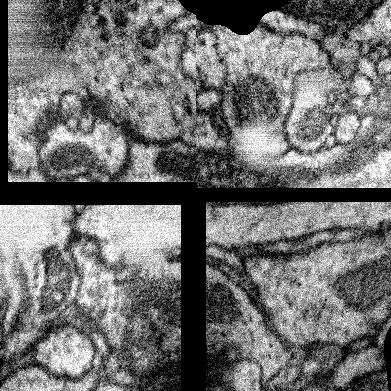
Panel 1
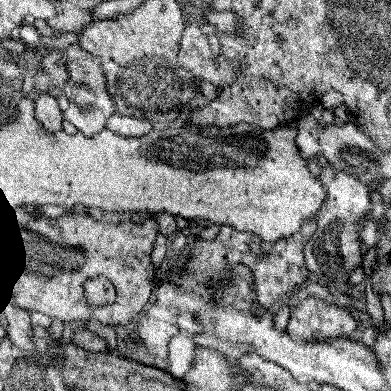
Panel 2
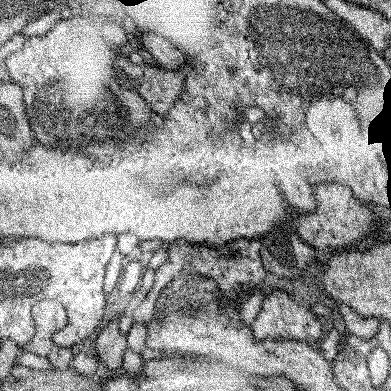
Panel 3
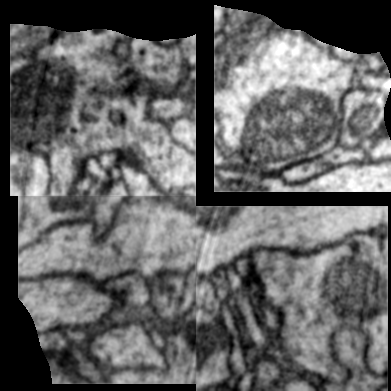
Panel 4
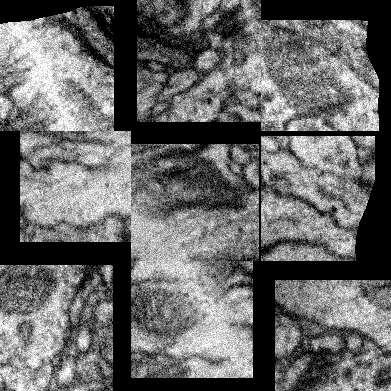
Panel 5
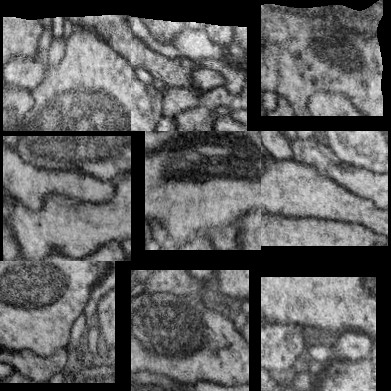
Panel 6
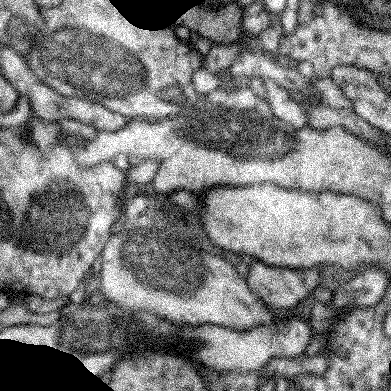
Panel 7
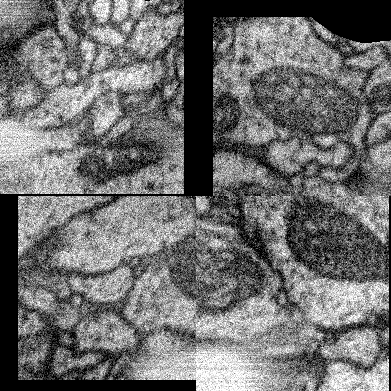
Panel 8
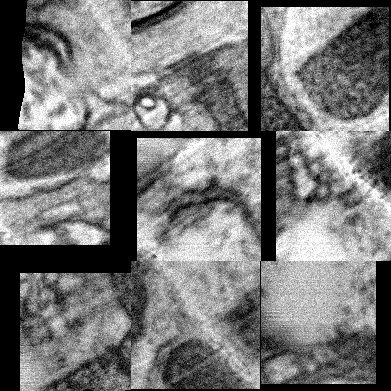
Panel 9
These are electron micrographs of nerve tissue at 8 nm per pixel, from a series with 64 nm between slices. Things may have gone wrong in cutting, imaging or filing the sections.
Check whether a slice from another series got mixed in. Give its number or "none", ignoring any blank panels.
9

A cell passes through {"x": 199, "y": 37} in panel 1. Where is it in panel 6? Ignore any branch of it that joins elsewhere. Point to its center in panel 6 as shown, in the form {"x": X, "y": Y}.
{"x": 178, "y": 99}

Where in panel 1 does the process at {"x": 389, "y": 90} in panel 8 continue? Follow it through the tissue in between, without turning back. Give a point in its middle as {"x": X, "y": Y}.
{"x": 309, "y": 124}

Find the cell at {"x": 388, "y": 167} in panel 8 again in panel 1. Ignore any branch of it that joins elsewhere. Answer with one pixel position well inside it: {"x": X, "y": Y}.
{"x": 347, "y": 125}

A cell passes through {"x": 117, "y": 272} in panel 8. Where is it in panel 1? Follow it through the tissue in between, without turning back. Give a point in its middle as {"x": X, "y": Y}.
{"x": 64, "y": 352}

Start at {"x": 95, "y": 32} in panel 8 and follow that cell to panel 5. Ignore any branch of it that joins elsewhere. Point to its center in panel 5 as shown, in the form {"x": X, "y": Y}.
{"x": 206, "y": 60}

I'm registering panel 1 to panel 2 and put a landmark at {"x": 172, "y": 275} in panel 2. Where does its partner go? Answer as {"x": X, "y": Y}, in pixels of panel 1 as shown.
{"x": 244, "y": 302}

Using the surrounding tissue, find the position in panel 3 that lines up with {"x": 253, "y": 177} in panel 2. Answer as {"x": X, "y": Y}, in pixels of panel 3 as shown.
{"x": 209, "y": 190}

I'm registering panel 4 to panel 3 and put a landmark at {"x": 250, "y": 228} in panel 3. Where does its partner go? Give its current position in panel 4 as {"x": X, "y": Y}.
{"x": 155, "y": 263}

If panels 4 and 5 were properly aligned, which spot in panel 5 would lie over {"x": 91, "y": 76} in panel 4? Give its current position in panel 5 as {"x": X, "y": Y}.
{"x": 255, "y": 16}

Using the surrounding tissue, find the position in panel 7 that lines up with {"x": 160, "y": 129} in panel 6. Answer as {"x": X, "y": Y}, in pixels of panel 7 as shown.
{"x": 192, "y": 82}

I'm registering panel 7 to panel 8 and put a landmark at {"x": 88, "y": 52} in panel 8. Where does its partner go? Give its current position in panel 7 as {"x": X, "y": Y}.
{"x": 286, "y": 36}

